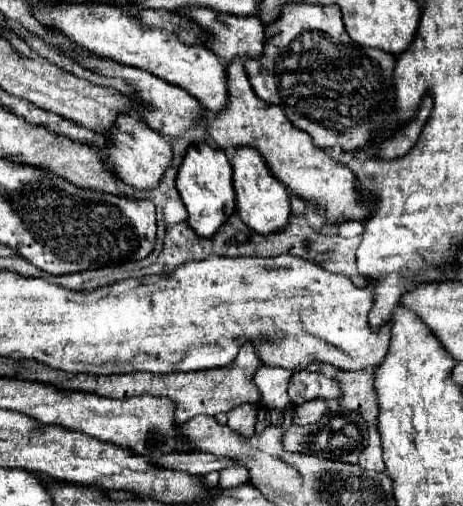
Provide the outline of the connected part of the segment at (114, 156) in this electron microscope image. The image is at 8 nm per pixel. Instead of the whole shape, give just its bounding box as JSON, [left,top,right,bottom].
[100,113,172,189]

